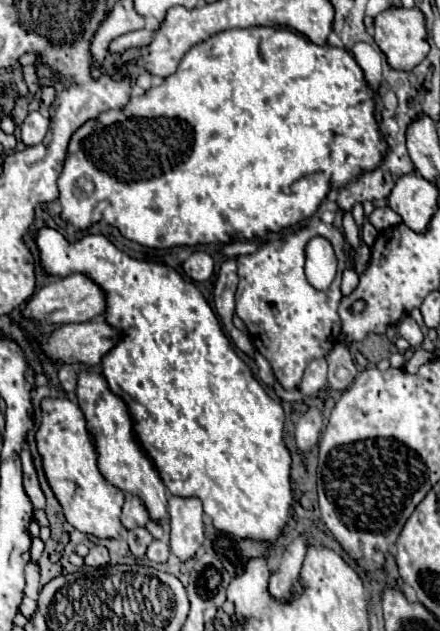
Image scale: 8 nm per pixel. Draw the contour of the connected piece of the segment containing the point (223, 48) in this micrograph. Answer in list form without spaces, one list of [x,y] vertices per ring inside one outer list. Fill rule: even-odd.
[[[253,27],[247,31],[221,31],[211,39],[197,43],[181,59],[177,71],[167,77],[159,87],[151,87],[141,97],[131,97],[127,107],[111,109],[99,115],[95,121],[81,125],[69,143],[63,173],[59,177],[59,203],[61,219],[75,229],[84,230],[101,220],[119,229],[123,236],[153,249],[167,249],[175,245],[199,245],[199,243],[231,243],[237,239],[249,239],[261,243],[267,233],[281,231],[289,225],[311,217],[331,189],[341,189],[351,183],[353,177],[375,171],[387,153],[387,139],[381,131],[377,113],[377,91],[367,85],[363,69],[355,57],[333,45],[315,45],[301,33],[275,27]],[[245,51],[255,51],[255,61],[247,59]]]

